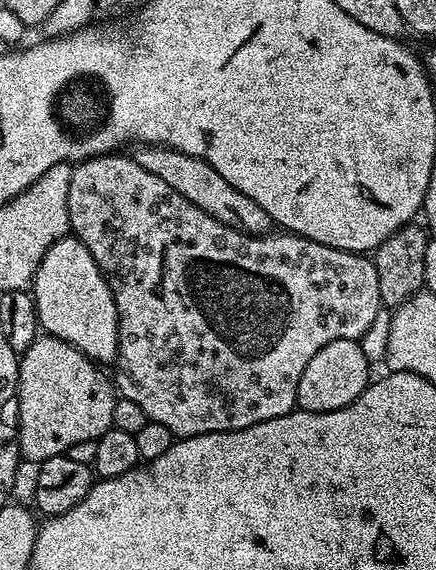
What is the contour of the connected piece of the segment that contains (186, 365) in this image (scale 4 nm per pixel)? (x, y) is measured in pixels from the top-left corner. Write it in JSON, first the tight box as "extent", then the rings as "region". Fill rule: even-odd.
{"extent":[69,155,381,438],"region":[[[123,155],[94,156],[92,160],[76,163],[72,167],[69,182],[71,232],[85,246],[85,250],[93,254],[97,266],[107,279],[117,306],[119,369],[115,376],[113,372],[113,383],[118,395],[129,402],[137,402],[137,406],[145,410],[148,420],[161,422],[161,426],[165,426],[165,430],[169,430],[175,438],[241,430],[257,422],[281,418],[296,411],[297,382],[301,382],[301,374],[305,374],[305,366],[309,366],[313,354],[317,354],[321,346],[329,346],[329,342],[358,340],[365,334],[365,330],[369,330],[369,326],[373,326],[373,318],[377,318],[381,310],[374,259],[367,254],[337,250],[294,234],[247,236],[217,222],[217,218],[209,218],[209,214],[205,214],[205,210],[197,210],[197,206],[193,206],[189,198],[181,198],[181,194],[177,194],[173,186],[168,186],[161,182],[161,178],[149,174],[149,170],[145,170],[130,155]]]}

